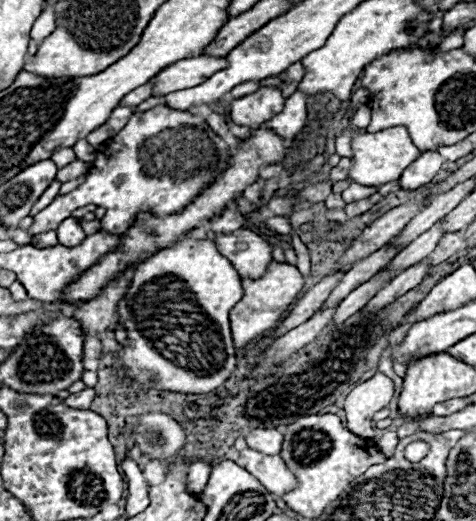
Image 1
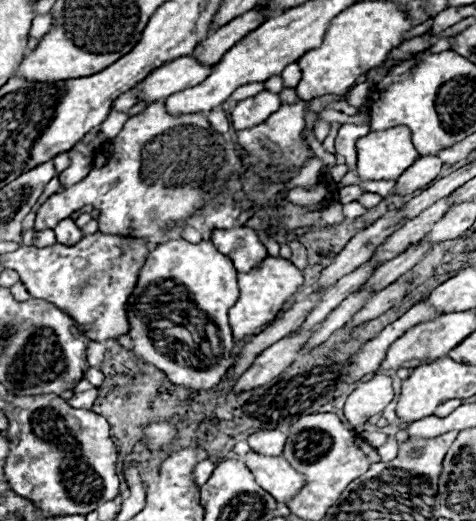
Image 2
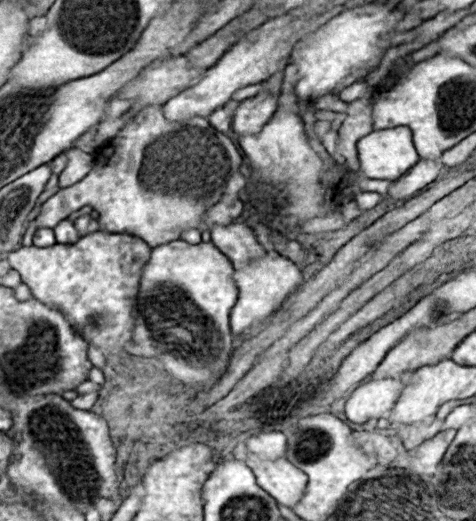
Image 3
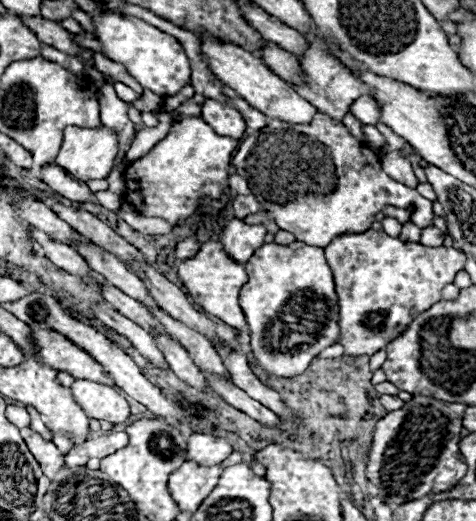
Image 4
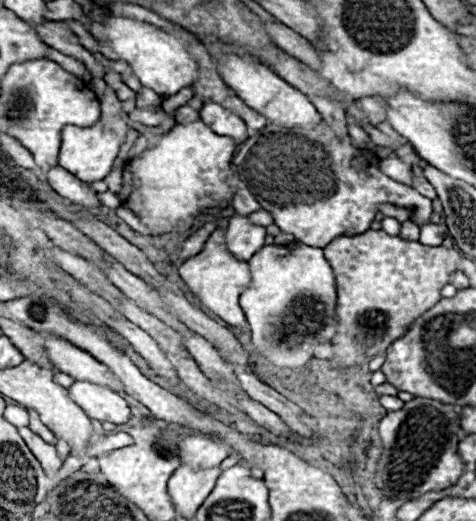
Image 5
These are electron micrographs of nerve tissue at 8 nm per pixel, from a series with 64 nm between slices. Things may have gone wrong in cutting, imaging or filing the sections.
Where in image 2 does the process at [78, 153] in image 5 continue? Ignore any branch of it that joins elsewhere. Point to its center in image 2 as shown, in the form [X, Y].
[382, 156]

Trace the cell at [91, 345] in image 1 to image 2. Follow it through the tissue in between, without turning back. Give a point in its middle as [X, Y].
[94, 354]

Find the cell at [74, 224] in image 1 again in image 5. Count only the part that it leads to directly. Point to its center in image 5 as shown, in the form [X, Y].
[409, 230]

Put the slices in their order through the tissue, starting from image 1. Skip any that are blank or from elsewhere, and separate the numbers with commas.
1, 2, 3, 4, 5

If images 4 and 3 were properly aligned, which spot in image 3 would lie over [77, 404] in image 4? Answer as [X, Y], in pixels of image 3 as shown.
[398, 404]

